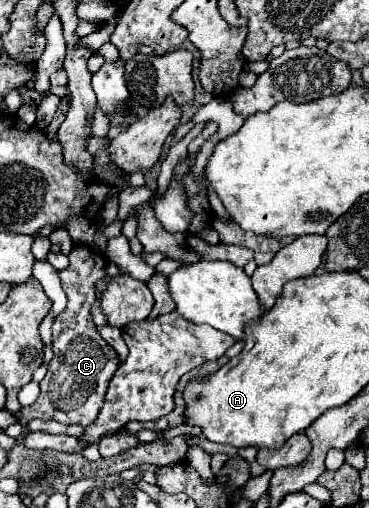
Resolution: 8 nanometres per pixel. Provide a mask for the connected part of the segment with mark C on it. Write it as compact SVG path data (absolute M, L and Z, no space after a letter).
M74 246L68 254L68 268L58 272L62 282L62 290L68 296L66 310L54 320L52 326L52 350L56 354L56 362L50 364L44 380L40 382L40 396L32 406L20 410L20 424L26 428L20 436L28 434L28 420L56 420L62 424L78 424L88 426L94 422L100 412L100 404L104 398L104 390L112 374L116 372L120 360L118 354L108 346L108 342L98 334L98 328L92 322L92 304L96 300L94 282L106 276L106 256L96 246Z

